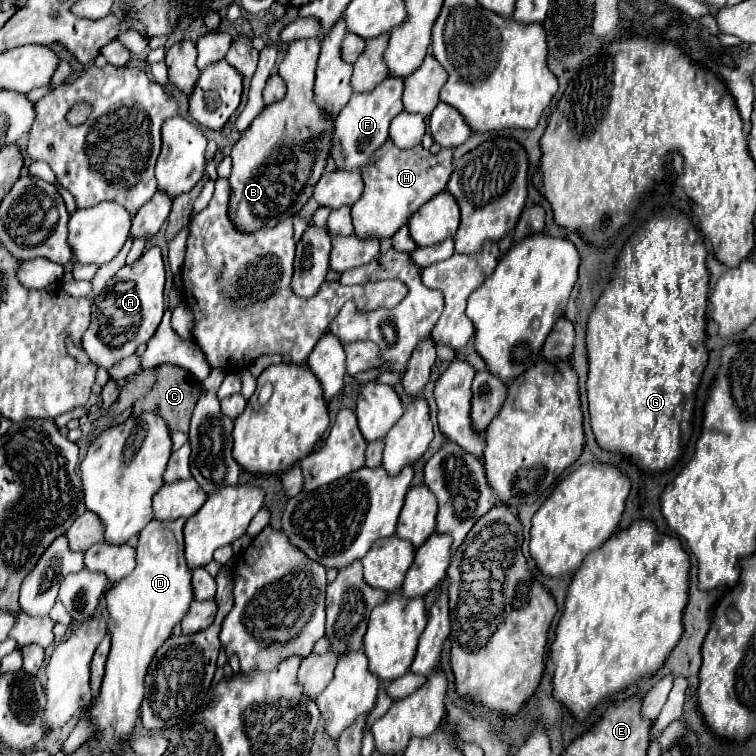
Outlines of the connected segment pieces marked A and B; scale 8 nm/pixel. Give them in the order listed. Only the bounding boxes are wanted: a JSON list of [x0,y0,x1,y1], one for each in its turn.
[[81,246,165,368],[229,38,333,232]]

